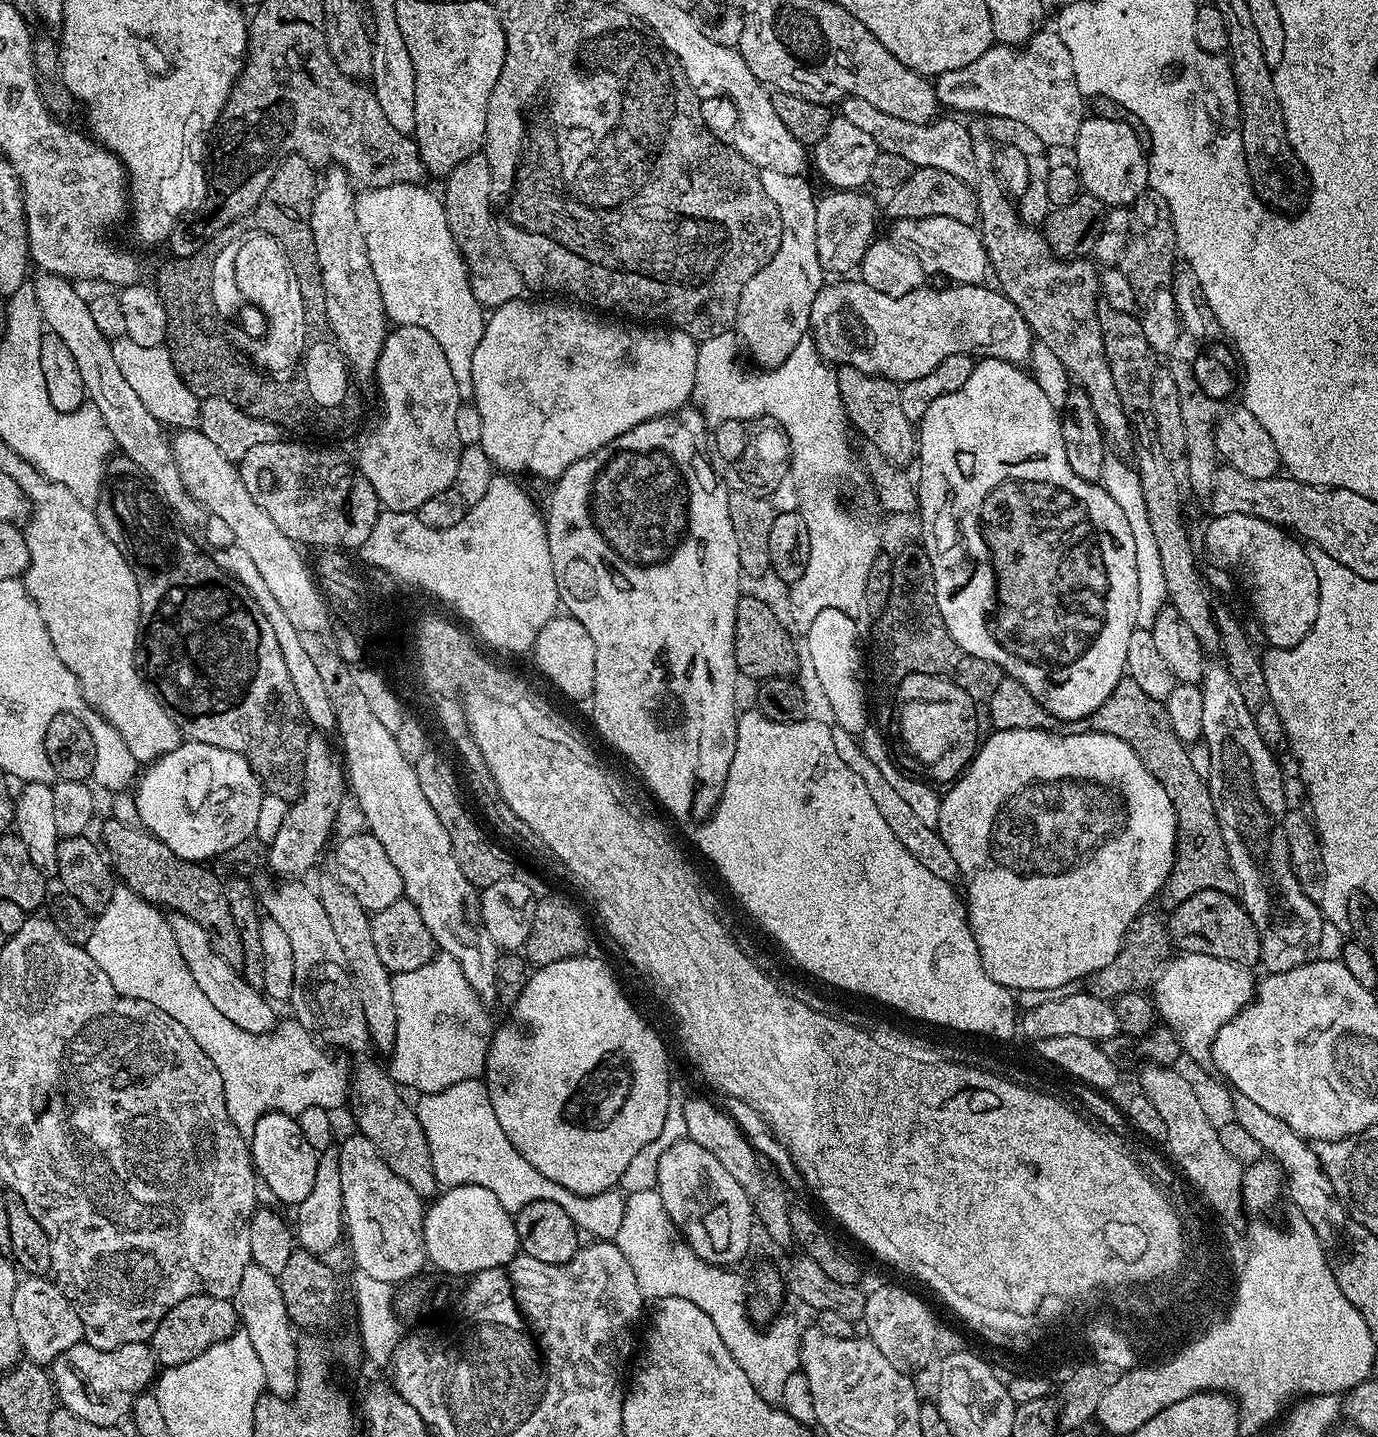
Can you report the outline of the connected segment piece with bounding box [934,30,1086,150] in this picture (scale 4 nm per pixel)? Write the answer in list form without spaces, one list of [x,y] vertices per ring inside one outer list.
[[[1047,30],[1038,31],[1023,46],[1009,46],[997,43],[995,46],[988,48],[986,54],[982,54],[982,58],[974,58],[974,62],[970,62],[961,68],[949,68],[942,75],[935,77],[934,87],[936,97],[940,99],[941,105],[945,109],[953,108],[956,112],[972,112],[968,114],[983,114],[985,117],[1005,116],[1006,118],[1018,118],[1018,122],[1030,126],[1030,130],[1034,130],[1034,134],[1038,134],[1038,138],[1042,138],[1045,146],[1052,150],[1055,150],[1055,148],[1071,149],[1078,138],[1078,130],[1086,118],[1086,98],[1078,90],[1078,82],[1074,78],[1074,61],[1070,58],[1070,50],[1066,50],[1066,42],[1062,42],[1059,32],[1055,30],[1049,30],[1049,32]]]

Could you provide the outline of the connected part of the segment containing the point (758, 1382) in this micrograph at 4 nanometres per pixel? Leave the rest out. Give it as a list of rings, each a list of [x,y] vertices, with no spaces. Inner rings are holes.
[[[697,1256],[692,1262],[692,1274],[686,1276],[684,1294],[686,1302],[694,1302],[698,1310],[710,1314],[710,1322],[714,1322],[718,1334],[722,1334],[722,1342],[726,1342],[726,1350],[734,1354],[734,1362],[742,1366],[746,1378],[758,1390],[758,1394],[766,1401],[778,1402],[782,1398],[786,1378],[794,1374],[800,1367],[800,1337],[802,1327],[792,1316],[780,1314],[771,1321],[765,1332],[759,1332],[750,1315],[750,1284],[744,1281],[740,1270],[729,1270],[724,1266],[713,1266]]]

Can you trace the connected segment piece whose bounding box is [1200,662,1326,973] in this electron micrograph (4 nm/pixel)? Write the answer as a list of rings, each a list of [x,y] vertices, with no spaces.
[[[1209,663],[1204,670],[1204,679],[1200,688],[1202,694],[1202,730],[1204,731],[1202,742],[1209,748],[1210,752],[1210,776],[1207,778],[1208,789],[1210,790],[1210,798],[1214,802],[1214,810],[1218,818],[1218,826],[1222,830],[1222,838],[1226,842],[1226,854],[1230,858],[1230,866],[1236,875],[1236,881],[1240,887],[1238,899],[1243,904],[1244,909],[1250,914],[1250,918],[1254,922],[1254,926],[1260,935],[1260,958],[1259,963],[1268,967],[1269,973],[1285,972],[1286,970],[1294,970],[1298,966],[1310,963],[1311,960],[1317,959],[1321,955],[1320,943],[1324,940],[1324,928],[1326,929],[1326,921],[1323,912],[1317,901],[1306,898],[1306,894],[1300,885],[1300,879],[1296,877],[1296,872],[1292,869],[1292,859],[1288,853],[1288,837],[1285,829],[1280,829],[1280,815],[1284,812],[1284,772],[1280,769],[1280,764],[1276,761],[1273,749],[1262,738],[1262,734],[1258,734],[1258,730],[1254,726],[1254,718],[1250,714],[1250,710],[1246,710],[1246,702],[1242,702],[1242,694],[1238,691],[1238,686],[1234,686],[1234,682],[1230,678],[1228,669],[1223,663]]]

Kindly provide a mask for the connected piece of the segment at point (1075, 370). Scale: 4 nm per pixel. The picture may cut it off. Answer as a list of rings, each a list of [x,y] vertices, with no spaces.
[[[972,118],[967,125],[970,142],[974,146],[978,231],[999,291],[1018,306],[1033,337],[1052,351],[1053,358],[1076,379],[1073,380],[1075,387],[1081,388],[1086,398],[1090,398],[1094,418],[1098,418],[1098,426],[1105,437],[1120,448],[1131,449],[1134,444],[1132,426],[1126,418],[1126,410],[1122,410],[1118,389],[1114,387],[1114,378],[1110,374],[1110,362],[1106,362],[1106,350],[1102,346],[1102,326],[1096,309],[1100,294],[1097,265],[1088,258],[1060,259],[1050,250],[1043,231],[1020,221],[1013,197],[996,176],[998,145],[990,134],[987,119]]]

